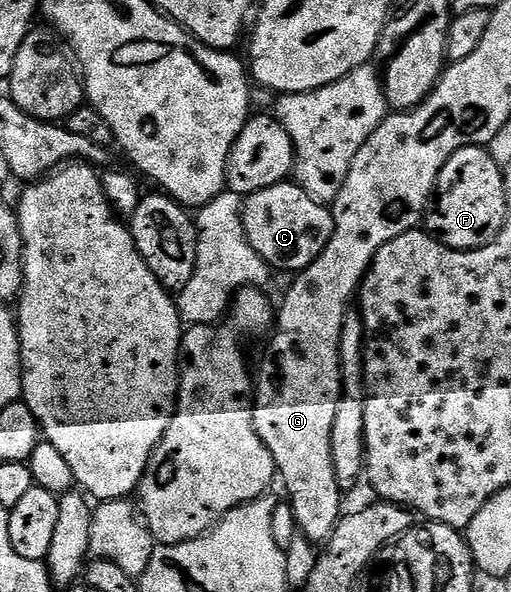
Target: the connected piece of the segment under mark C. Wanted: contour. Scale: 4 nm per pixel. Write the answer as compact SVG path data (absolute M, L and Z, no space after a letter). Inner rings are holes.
M292 180L280 181L275 187L263 187L248 194L242 207L242 225L251 247L274 270L286 269L289 275L305 269L331 243L333 211L328 204L315 200Z

